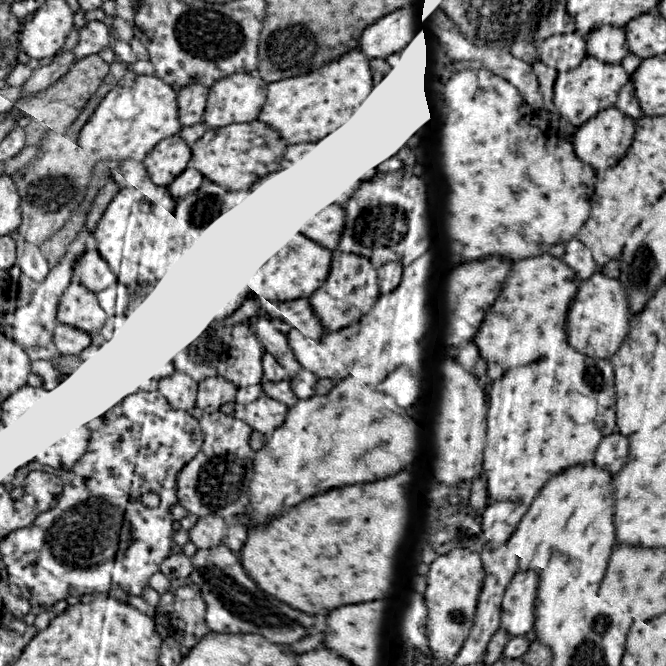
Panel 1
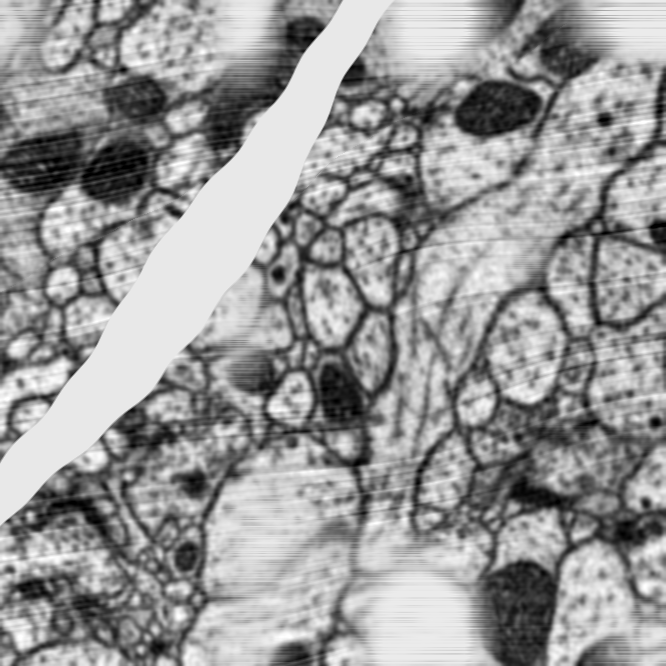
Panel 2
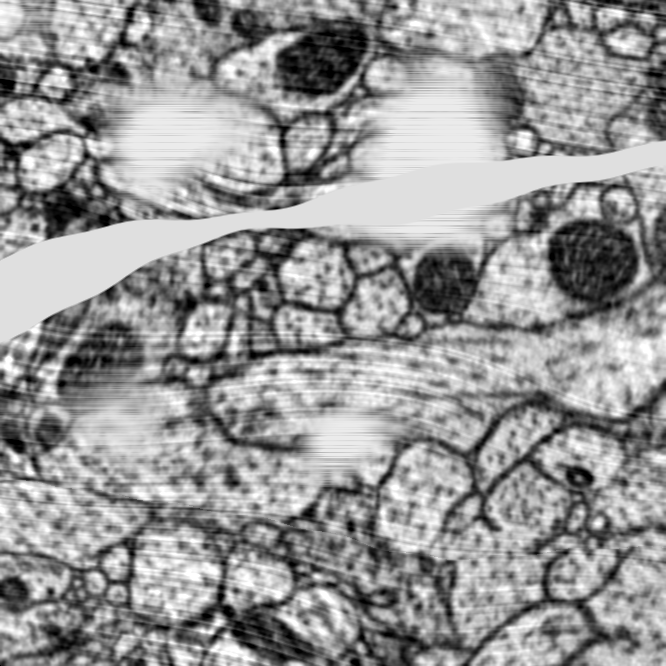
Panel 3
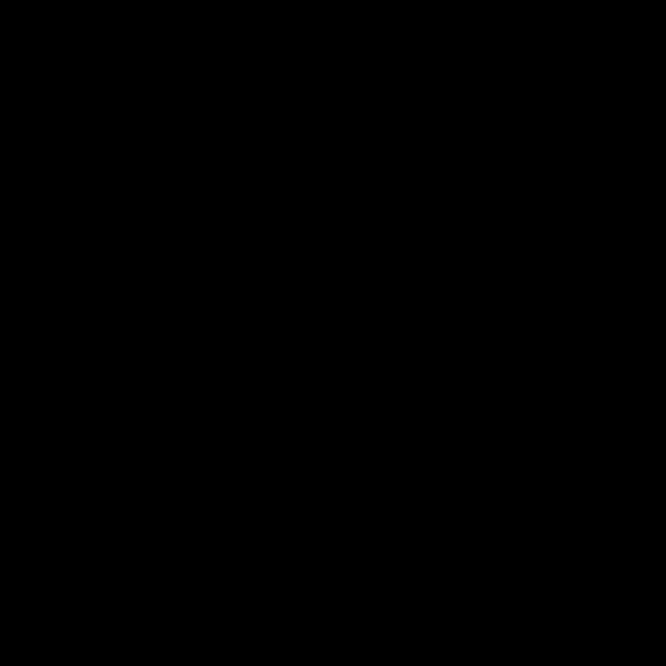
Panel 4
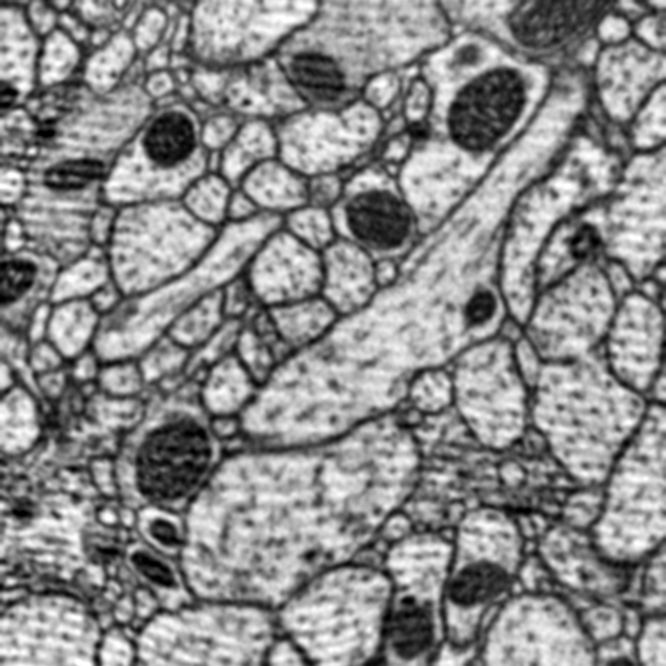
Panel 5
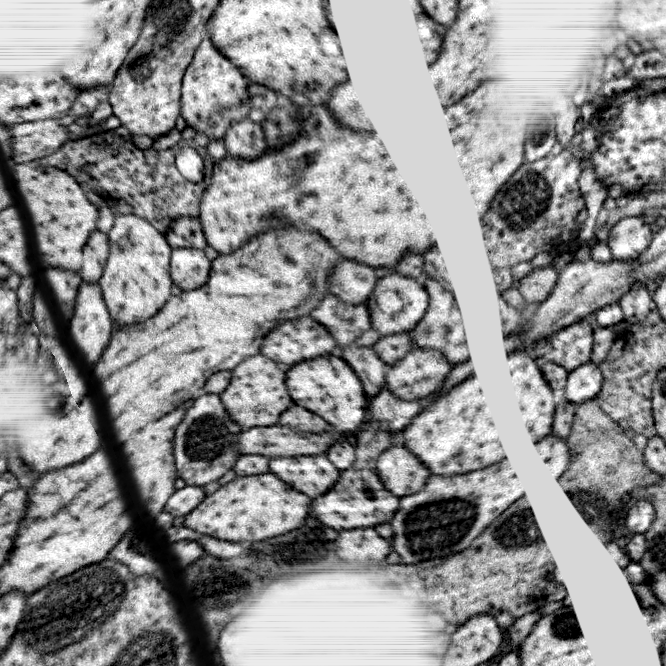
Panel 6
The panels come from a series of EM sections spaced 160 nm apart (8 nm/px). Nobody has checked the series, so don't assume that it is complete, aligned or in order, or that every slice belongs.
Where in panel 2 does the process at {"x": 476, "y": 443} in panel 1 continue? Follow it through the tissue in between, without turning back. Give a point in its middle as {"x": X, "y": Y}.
{"x": 525, "y": 350}

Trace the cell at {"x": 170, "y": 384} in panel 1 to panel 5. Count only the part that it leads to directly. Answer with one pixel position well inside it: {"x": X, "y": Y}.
{"x": 118, "y": 380}

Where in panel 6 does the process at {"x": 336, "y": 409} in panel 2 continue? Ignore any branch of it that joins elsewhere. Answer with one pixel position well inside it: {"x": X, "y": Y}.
{"x": 346, "y": 321}

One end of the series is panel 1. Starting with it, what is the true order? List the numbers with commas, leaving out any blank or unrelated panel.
1, 5, 3, 6, 2

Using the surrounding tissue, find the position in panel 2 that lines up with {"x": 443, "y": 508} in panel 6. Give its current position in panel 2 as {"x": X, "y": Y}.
{"x": 117, "y": 179}

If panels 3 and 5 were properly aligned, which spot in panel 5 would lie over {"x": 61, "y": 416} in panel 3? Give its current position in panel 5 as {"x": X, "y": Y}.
{"x": 165, "y": 520}

